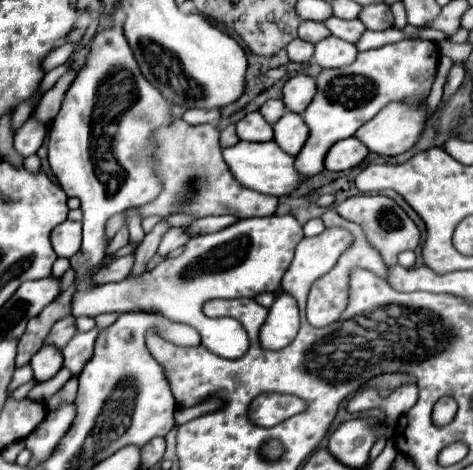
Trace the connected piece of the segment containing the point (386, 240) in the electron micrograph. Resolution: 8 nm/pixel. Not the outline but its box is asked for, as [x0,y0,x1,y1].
[336,195,420,265]

